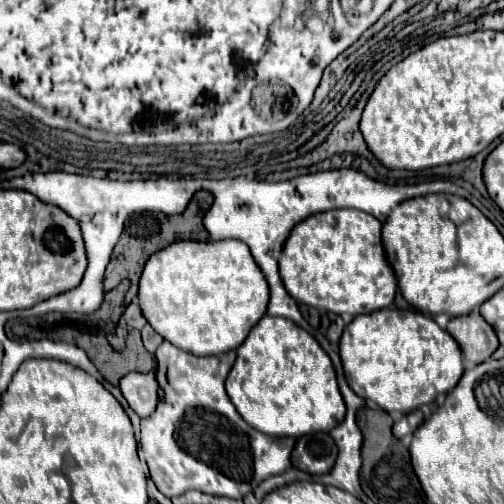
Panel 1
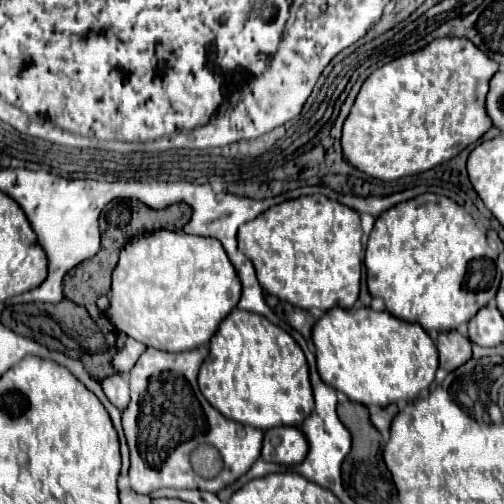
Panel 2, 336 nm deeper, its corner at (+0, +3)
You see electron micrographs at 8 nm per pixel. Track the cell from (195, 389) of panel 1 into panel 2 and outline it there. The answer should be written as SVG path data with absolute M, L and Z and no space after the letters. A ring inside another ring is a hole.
M201 345L197 349L191 351L183 351L183 353L167 353L167 351L159 351L149 347L139 361L135 363L135 367L131 369L131 403L129 407L123 411L123 429L125 429L125 437L129 443L129 451L131 451L131 469L129 469L129 479L131 479L131 487L137 493L149 495L155 489L161 487L173 487L173 489L207 489L211 493L219 493L221 489L225 489L227 485L235 483L241 475L245 475L253 463L261 457L261 447L263 447L263 431L259 429L251 429L251 427L243 427L227 417L223 417L215 407L211 407L211 403L203 397L199 385L197 385L197 375L199 369L203 365L203 361L209 355L209 347ZM197 445L211 445L221 453L223 459L223 469L217 477L213 479L205 479L201 475L197 475L191 467L191 451Z

